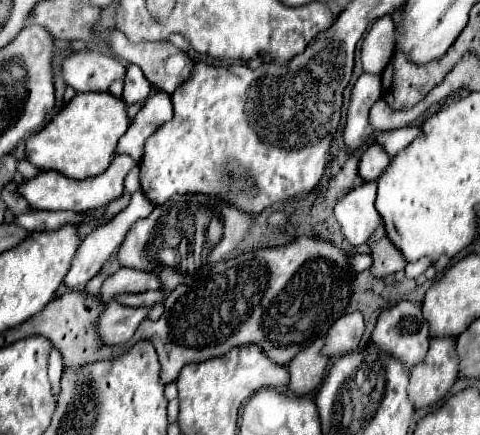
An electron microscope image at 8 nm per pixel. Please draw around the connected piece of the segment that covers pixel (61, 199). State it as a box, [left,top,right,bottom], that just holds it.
[19,155,135,211]

